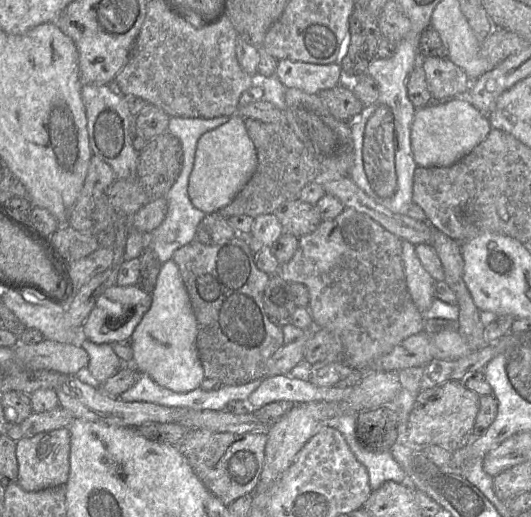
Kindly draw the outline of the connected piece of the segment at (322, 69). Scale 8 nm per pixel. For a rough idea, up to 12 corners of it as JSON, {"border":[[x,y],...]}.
{"border":[[281,59],[275,76],[311,94],[348,82],[338,63]]}

